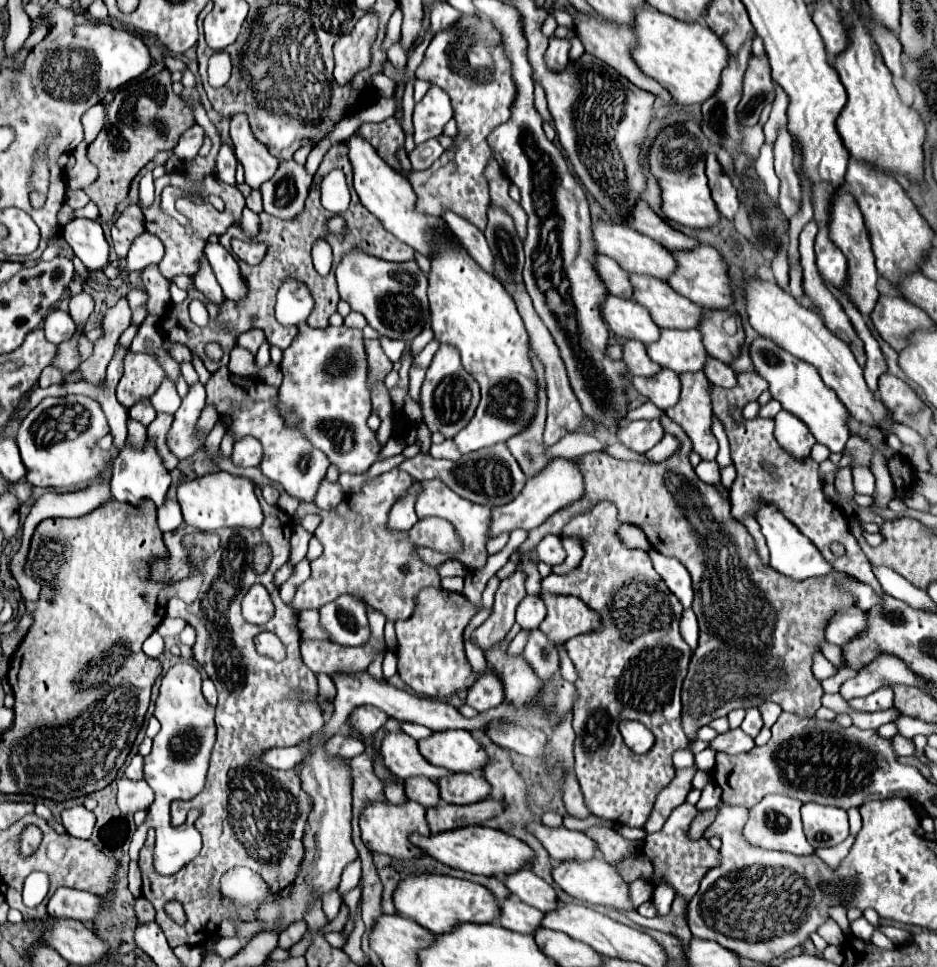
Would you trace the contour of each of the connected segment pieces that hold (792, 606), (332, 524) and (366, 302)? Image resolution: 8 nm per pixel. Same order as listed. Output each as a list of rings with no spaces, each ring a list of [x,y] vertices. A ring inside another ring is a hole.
[[[666,415],[660,417],[660,423],[662,423],[662,427],[664,427],[666,433],[674,435],[674,437],[680,441],[678,455],[672,455],[670,459],[666,459],[666,461],[662,461],[662,463],[658,463],[658,465],[648,465],[648,463],[640,463],[640,461],[622,461],[622,459],[614,459],[614,457],[610,457],[610,455],[606,455],[606,453],[586,453],[586,455],[578,457],[578,459],[576,459],[576,465],[578,465],[578,469],[582,471],[584,485],[586,485],[586,491],[584,491],[582,499],[578,499],[578,503],[570,503],[570,507],[564,507],[562,511],[556,511],[546,523],[542,523],[542,527],[536,527],[534,531],[530,531],[528,539],[518,547],[520,555],[528,555],[530,551],[534,551],[536,545],[542,541],[542,537],[546,537],[546,535],[550,535],[550,533],[552,533],[552,535],[560,535],[562,527],[566,525],[566,521],[568,521],[572,515],[590,509],[590,507],[596,505],[598,501],[610,501],[610,503],[614,503],[614,505],[618,507],[618,521],[620,521],[620,523],[638,525],[638,527],[646,533],[646,537],[648,537],[648,541],[652,543],[652,547],[656,547],[656,549],[658,549],[662,555],[666,555],[666,557],[676,557],[676,559],[690,571],[690,575],[692,575],[692,583],[694,583],[694,605],[692,605],[692,609],[694,609],[694,613],[696,613],[696,617],[698,617],[698,623],[700,623],[700,641],[698,641],[698,649],[692,653],[690,669],[688,669],[688,675],[686,675],[684,687],[682,687],[682,727],[684,727],[684,731],[686,731],[686,737],[688,737],[690,741],[696,741],[696,731],[698,731],[700,727],[708,725],[712,719],[724,717],[724,715],[726,715],[728,711],[732,711],[732,709],[740,709],[740,707],[744,707],[744,709],[748,709],[748,707],[760,707],[764,701],[778,703],[784,711],[790,711],[790,713],[814,715],[814,713],[818,711],[818,707],[820,707],[820,701],[814,701],[814,675],[812,675],[812,669],[810,669],[810,667],[812,667],[812,655],[820,649],[820,641],[824,639],[824,627],[826,627],[828,619],[830,619],[838,609],[852,605],[852,599],[850,599],[848,595],[844,595],[844,593],[836,587],[836,581],[834,581],[832,577],[810,577],[810,579],[804,579],[804,581],[796,581],[796,579],[790,579],[790,577],[778,573],[778,571],[772,569],[770,565],[764,565],[762,559],[760,559],[760,555],[758,555],[754,537],[748,533],[748,529],[746,529],[742,523],[738,523],[738,521],[730,515],[730,501],[726,501],[726,499],[722,497],[722,493],[720,493],[714,485],[706,485],[706,483],[700,481],[698,475],[694,473],[694,467],[692,467],[690,461],[688,461],[688,455],[690,455],[690,451],[692,451],[690,439],[684,435],[682,427],[678,427],[678,425],[676,425],[672,419],[668,419]]]
[[[388,471],[378,475],[376,479],[368,481],[360,491],[360,501],[344,501],[334,509],[336,517],[328,517],[316,505],[300,503],[294,519],[299,521],[310,513],[320,515],[320,525],[314,531],[314,537],[320,539],[324,545],[324,553],[310,563],[312,575],[304,581],[292,599],[292,607],[298,611],[304,609],[320,609],[324,603],[338,599],[340,595],[354,595],[362,597],[368,605],[376,607],[386,615],[386,619],[398,621],[408,619],[414,611],[414,597],[422,587],[434,585],[440,587],[440,577],[434,567],[422,563],[416,555],[416,547],[446,547],[448,535],[456,535],[454,527],[442,521],[430,527],[426,523],[416,523],[414,533],[408,531],[388,531],[388,511],[394,505],[394,487],[398,485],[396,473]],[[426,525],[426,527],[422,527]],[[402,565],[408,565],[410,571],[402,573]]]
[[[352,251],[340,261],[336,269],[336,281],[340,297],[350,303],[352,311],[362,313],[368,325],[376,329],[382,337],[410,343],[428,323],[430,317],[428,297],[426,297],[428,283],[426,275],[420,271],[416,261],[388,263],[370,257],[362,251]]]

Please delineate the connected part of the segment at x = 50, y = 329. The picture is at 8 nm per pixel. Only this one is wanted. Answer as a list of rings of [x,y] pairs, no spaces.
[[[54,309],[48,313],[48,317],[44,319],[44,333],[46,333],[46,339],[52,341],[52,343],[62,343],[62,341],[68,341],[74,333],[74,321],[68,313],[60,311],[60,309]]]

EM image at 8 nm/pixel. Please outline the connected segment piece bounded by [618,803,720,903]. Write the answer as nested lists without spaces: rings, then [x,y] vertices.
[[[684,803],[684,805],[676,807],[672,811],[670,819],[666,821],[666,825],[662,827],[662,831],[652,833],[652,835],[646,837],[642,853],[624,857],[618,863],[618,873],[622,873],[622,879],[626,883],[642,879],[642,881],[654,883],[656,887],[660,883],[666,883],[676,891],[676,895],[680,895],[686,903],[690,903],[690,899],[698,891],[698,885],[700,885],[700,879],[704,877],[704,873],[720,861],[720,851],[714,851],[704,837],[698,839],[698,841],[690,841],[686,837],[688,827],[690,827],[692,819],[696,817],[696,813],[698,813],[698,809],[690,803]]]

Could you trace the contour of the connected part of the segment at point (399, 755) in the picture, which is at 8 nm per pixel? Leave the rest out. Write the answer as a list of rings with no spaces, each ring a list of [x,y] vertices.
[[[390,731],[382,739],[380,753],[384,757],[384,765],[398,777],[398,779],[408,779],[414,775],[424,775],[430,777],[432,781],[448,775],[448,769],[434,767],[430,765],[418,751],[416,741],[406,735],[404,731]]]

